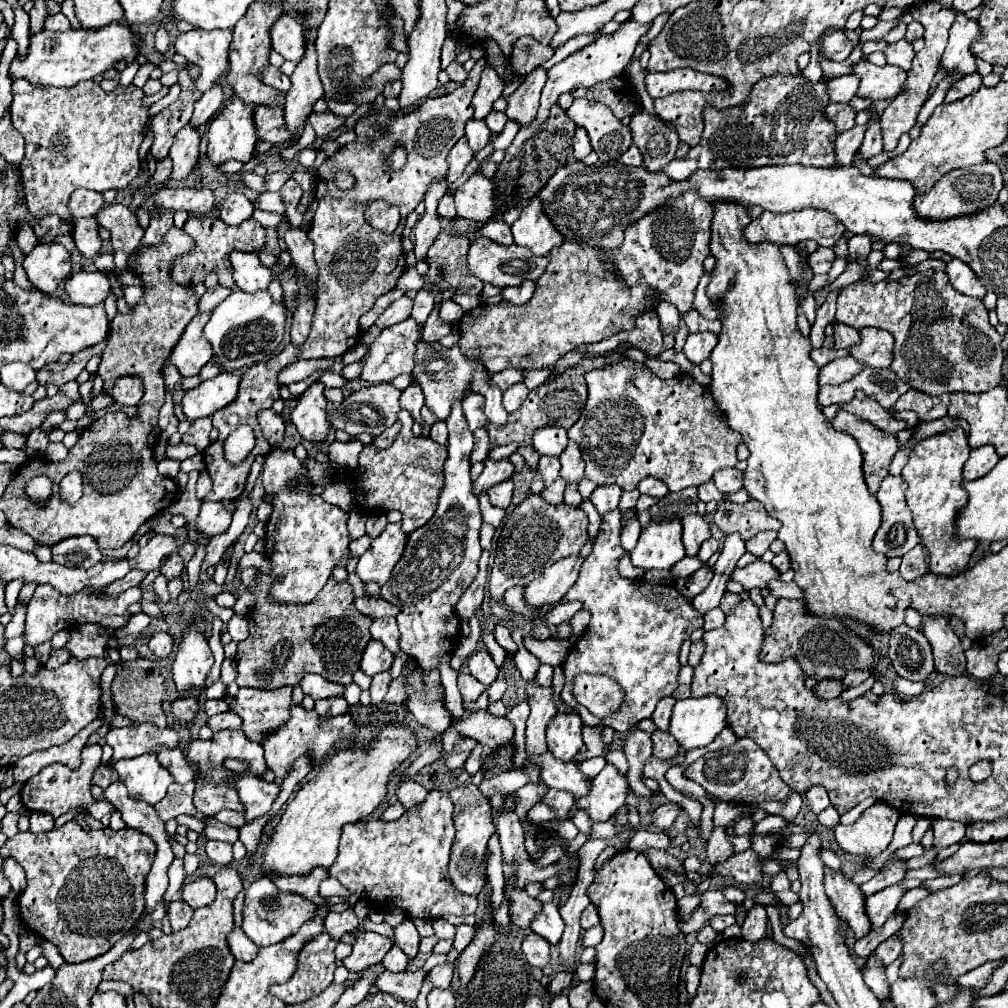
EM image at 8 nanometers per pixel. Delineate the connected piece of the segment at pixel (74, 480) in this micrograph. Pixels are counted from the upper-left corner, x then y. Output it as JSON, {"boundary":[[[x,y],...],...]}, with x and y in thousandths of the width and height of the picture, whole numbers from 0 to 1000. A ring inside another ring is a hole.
{"boundary":[[[70,468],[59,480],[59,494],[61,494],[61,498],[74,500],[80,494],[80,486],[82,486],[80,470],[78,468]]]}

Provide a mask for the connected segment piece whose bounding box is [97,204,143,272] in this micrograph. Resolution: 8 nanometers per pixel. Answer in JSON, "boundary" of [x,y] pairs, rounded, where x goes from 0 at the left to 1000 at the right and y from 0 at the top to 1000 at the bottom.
{"boundary":[[[110,202],[96,210],[96,218],[102,226],[110,230],[110,240],[114,244],[114,265],[116,270],[126,270],[126,254],[138,244],[142,236],[142,226],[136,222],[132,210],[122,202]]]}

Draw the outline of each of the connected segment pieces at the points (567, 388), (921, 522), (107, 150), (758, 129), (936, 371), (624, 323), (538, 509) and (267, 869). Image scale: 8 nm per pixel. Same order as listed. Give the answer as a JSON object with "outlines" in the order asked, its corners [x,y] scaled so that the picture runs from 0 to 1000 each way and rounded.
{"outlines":[[[[614,341],[614,345],[610,345],[608,349],[602,349],[600,353],[592,353],[592,355],[584,355],[580,359],[576,359],[574,363],[570,365],[564,365],[561,367],[559,371],[553,371],[551,375],[539,379],[537,383],[533,383],[531,387],[525,389],[523,397],[517,401],[517,405],[509,411],[505,411],[505,419],[503,419],[503,425],[487,425],[485,423],[485,433],[487,433],[487,442],[493,442],[493,440],[513,440],[513,442],[527,442],[527,437],[529,437],[529,431],[535,427],[535,425],[543,425],[543,423],[559,423],[561,427],[566,425],[578,405],[580,405],[580,399],[582,399],[582,381],[580,381],[580,371],[590,367],[590,365],[602,365],[602,361],[610,361],[614,357],[620,357],[622,353],[616,349],[616,347],[622,347],[626,345],[624,341]]],[[[949,423],[947,427],[934,429],[910,438],[902,452],[902,458],[894,468],[896,476],[902,480],[898,488],[900,502],[906,510],[906,520],[912,528],[914,542],[922,548],[922,565],[926,569],[938,569],[938,571],[953,569],[959,563],[961,552],[969,542],[963,540],[963,536],[949,538],[945,528],[949,506],[955,504],[955,500],[959,498],[959,490],[953,482],[953,468],[955,460],[961,454],[961,446],[963,444],[959,440],[957,429]]],[[[23,77],[13,81],[11,117],[25,137],[25,157],[19,169],[33,214],[57,210],[57,214],[68,218],[66,198],[74,187],[82,185],[94,190],[122,188],[102,185],[126,187],[136,177],[138,145],[148,119],[148,107],[142,105],[142,97],[144,91],[132,83],[102,91],[92,79],[70,87],[35,85]]],[[[795,73],[755,79],[749,83],[749,91],[745,91],[741,103],[721,107],[721,111],[701,107],[695,141],[686,147],[680,157],[670,157],[662,163],[660,173],[666,179],[680,179],[693,167],[751,167],[765,163],[826,165],[828,157],[824,153],[824,143],[828,141],[830,131],[816,115],[818,107],[820,91],[816,79],[803,83]]],[[[920,268],[906,274],[898,274],[884,280],[848,280],[832,290],[828,315],[850,327],[856,323],[872,323],[886,331],[888,335],[888,355],[884,367],[900,379],[906,387],[914,387],[922,393],[932,393],[936,389],[979,389],[993,379],[993,333],[981,321],[979,306],[975,298],[961,296],[943,284],[941,276],[934,268]]],[[[561,238],[555,246],[545,250],[545,264],[533,278],[533,288],[519,304],[503,302],[475,302],[461,310],[455,319],[457,349],[475,347],[477,359],[485,369],[501,365],[515,367],[545,367],[551,359],[574,341],[596,339],[616,327],[628,327],[630,317],[658,300],[658,292],[648,286],[622,284],[614,268],[606,260],[596,258],[594,246],[568,242]]],[[[527,490],[503,512],[497,534],[493,536],[493,550],[485,571],[487,595],[497,597],[499,589],[509,581],[521,583],[545,560],[551,560],[561,552],[574,550],[582,536],[582,512],[576,504],[564,504],[561,500],[549,502],[535,490]]],[[[384,720],[378,724],[376,732],[370,734],[360,744],[336,744],[314,768],[287,794],[277,817],[273,819],[271,827],[265,833],[259,867],[273,871],[273,869],[307,869],[313,861],[326,861],[334,849],[334,837],[338,831],[338,821],[346,815],[356,815],[358,812],[366,810],[382,792],[382,780],[390,764],[406,752],[410,742],[414,740],[414,732],[408,722],[392,722]]]]}

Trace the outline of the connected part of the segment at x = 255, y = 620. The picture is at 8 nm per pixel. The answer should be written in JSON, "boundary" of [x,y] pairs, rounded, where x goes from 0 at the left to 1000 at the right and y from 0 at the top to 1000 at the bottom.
{"boundary":[[[255,569],[254,576],[247,583],[253,591],[253,601],[245,607],[247,631],[237,637],[233,651],[235,679],[273,685],[297,679],[305,667],[318,669],[334,679],[346,679],[350,667],[356,663],[360,643],[368,635],[366,623],[370,617],[352,605],[348,579],[328,573],[309,601],[289,603],[287,599],[265,599],[265,579],[271,579],[269,571]]]}

